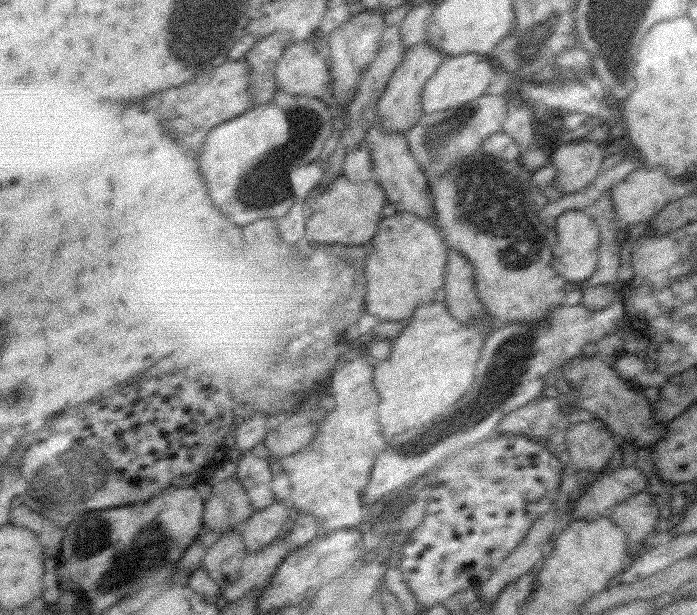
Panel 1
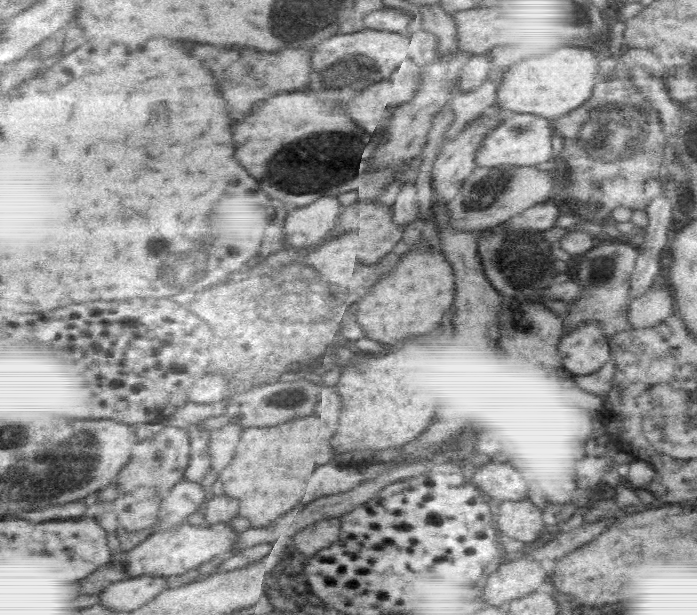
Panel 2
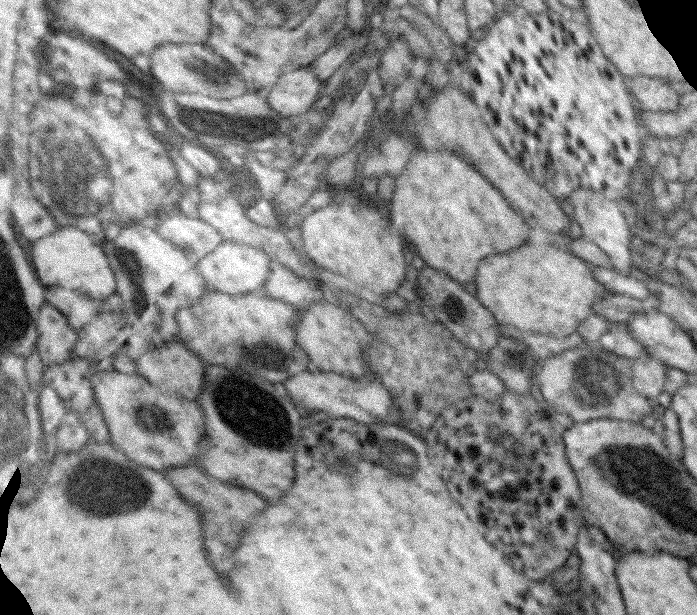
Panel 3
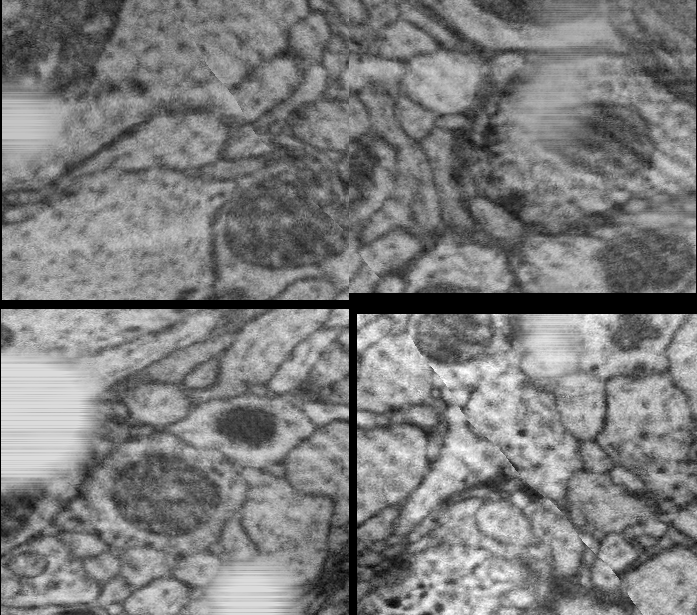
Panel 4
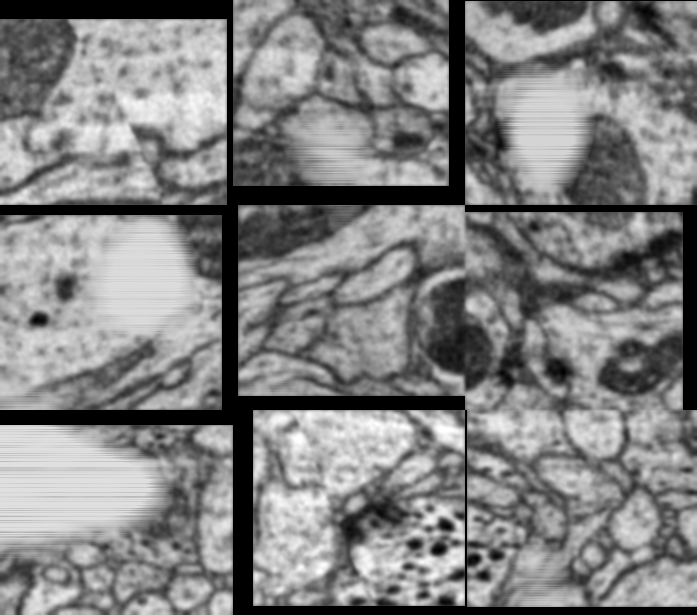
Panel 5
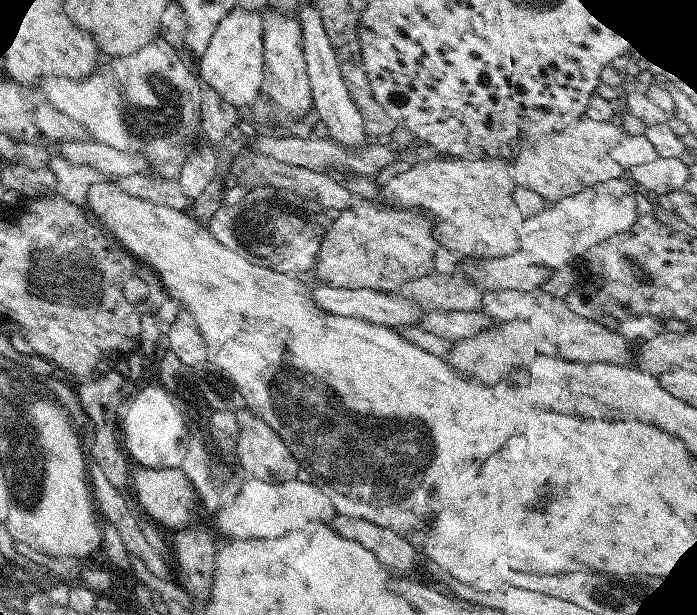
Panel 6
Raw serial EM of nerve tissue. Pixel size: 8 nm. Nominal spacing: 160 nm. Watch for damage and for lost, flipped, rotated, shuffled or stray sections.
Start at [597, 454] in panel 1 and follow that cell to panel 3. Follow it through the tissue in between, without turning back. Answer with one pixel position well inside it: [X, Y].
[479, 8]

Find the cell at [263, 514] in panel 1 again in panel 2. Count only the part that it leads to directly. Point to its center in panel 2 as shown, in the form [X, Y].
[177, 507]

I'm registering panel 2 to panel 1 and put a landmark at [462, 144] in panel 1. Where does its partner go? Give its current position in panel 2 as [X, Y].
[515, 196]

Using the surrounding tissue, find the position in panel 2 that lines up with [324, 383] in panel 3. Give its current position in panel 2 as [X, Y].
[299, 244]

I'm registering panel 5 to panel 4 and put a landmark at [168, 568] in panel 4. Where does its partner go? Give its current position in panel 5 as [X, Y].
[160, 573]

